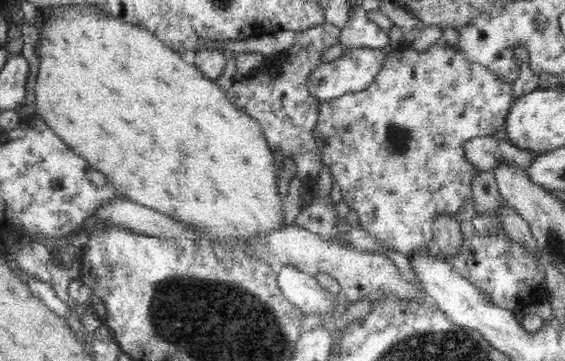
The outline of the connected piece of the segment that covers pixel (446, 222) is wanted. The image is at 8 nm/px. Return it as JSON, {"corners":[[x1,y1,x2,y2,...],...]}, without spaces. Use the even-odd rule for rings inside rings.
{"corners":[[440,213,432,223,432,244,444,254,455,254,462,245,462,231,455,215]]}

